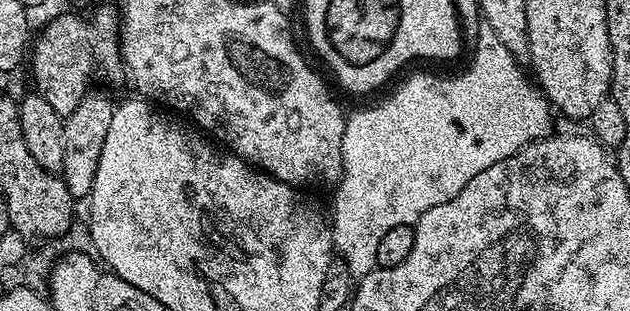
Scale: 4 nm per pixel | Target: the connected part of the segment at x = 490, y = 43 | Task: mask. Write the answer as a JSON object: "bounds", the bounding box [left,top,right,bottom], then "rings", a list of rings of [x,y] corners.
{"bounds":[331,23,554,281],"rings":[[[486,23],[480,25],[477,32],[477,45],[473,48],[473,61],[469,64],[466,72],[461,72],[458,76],[413,76],[410,80],[405,80],[386,100],[381,100],[378,104],[373,104],[370,108],[361,108],[358,112],[349,112],[345,129],[343,130],[343,142],[341,143],[341,179],[336,185],[337,197],[333,200],[333,216],[331,215],[331,227],[333,229],[333,247],[336,255],[347,266],[347,270],[353,275],[354,281],[361,281],[367,274],[371,274],[377,267],[377,250],[379,248],[379,238],[387,234],[395,226],[413,226],[431,206],[440,206],[442,202],[451,202],[475,174],[483,174],[487,166],[495,166],[495,162],[503,162],[503,158],[511,158],[523,146],[527,146],[532,140],[543,140],[554,131],[551,105],[540,91],[531,83],[530,77],[521,70],[518,57],[507,50],[499,34],[491,30],[491,26]]]}

